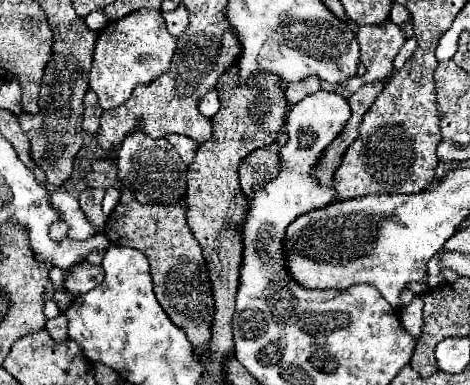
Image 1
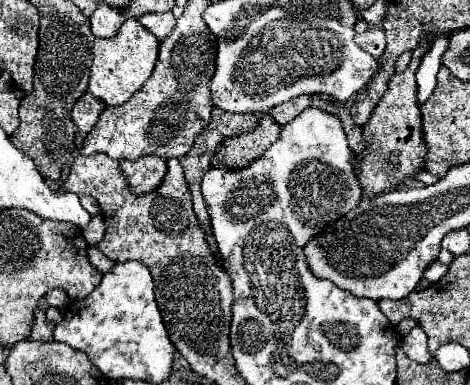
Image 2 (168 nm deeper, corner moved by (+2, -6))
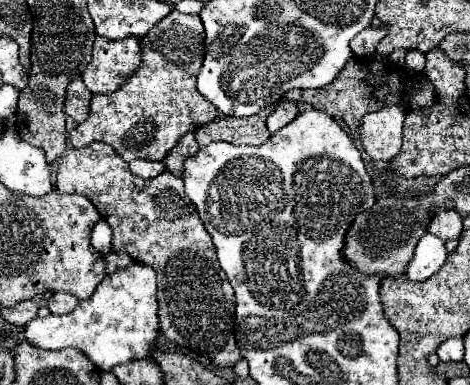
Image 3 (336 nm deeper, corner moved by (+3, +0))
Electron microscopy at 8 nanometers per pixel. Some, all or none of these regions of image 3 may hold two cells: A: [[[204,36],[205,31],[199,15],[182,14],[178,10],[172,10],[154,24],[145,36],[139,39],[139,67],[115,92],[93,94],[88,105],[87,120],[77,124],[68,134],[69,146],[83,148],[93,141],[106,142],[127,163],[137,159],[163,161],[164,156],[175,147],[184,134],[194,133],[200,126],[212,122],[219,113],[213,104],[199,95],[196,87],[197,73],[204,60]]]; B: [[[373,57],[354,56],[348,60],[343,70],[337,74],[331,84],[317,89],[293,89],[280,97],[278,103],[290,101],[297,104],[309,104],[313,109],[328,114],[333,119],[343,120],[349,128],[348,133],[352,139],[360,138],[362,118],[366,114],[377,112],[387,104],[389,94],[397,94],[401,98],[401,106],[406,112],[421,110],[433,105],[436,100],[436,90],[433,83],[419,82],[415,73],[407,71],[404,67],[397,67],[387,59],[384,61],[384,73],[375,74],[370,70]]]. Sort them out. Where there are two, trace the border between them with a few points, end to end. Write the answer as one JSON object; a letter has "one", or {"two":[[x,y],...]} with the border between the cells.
{"A":"one","B":"one"}

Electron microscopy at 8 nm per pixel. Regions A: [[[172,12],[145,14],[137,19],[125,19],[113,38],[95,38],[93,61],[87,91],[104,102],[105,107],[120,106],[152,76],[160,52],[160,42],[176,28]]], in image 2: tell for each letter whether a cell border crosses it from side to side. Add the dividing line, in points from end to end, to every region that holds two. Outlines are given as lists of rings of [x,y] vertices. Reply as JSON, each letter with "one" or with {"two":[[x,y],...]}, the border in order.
{"A":{"two":[[136,19],[148,30],[160,41]]}}

